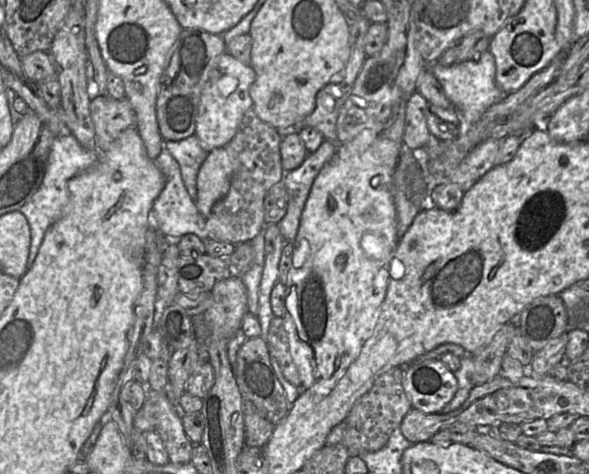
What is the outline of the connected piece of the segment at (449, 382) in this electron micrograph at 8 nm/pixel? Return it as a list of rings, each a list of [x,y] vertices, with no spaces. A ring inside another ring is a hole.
[[[439,359],[404,371],[402,384],[412,408],[426,414],[439,413],[454,398],[458,388],[454,373]]]

